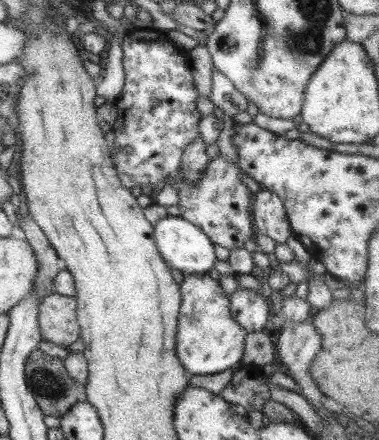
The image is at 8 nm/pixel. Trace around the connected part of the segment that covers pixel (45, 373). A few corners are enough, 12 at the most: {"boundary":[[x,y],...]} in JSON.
{"boundary":[[36,348],[23,373],[43,415],[87,401],[60,358]]}

